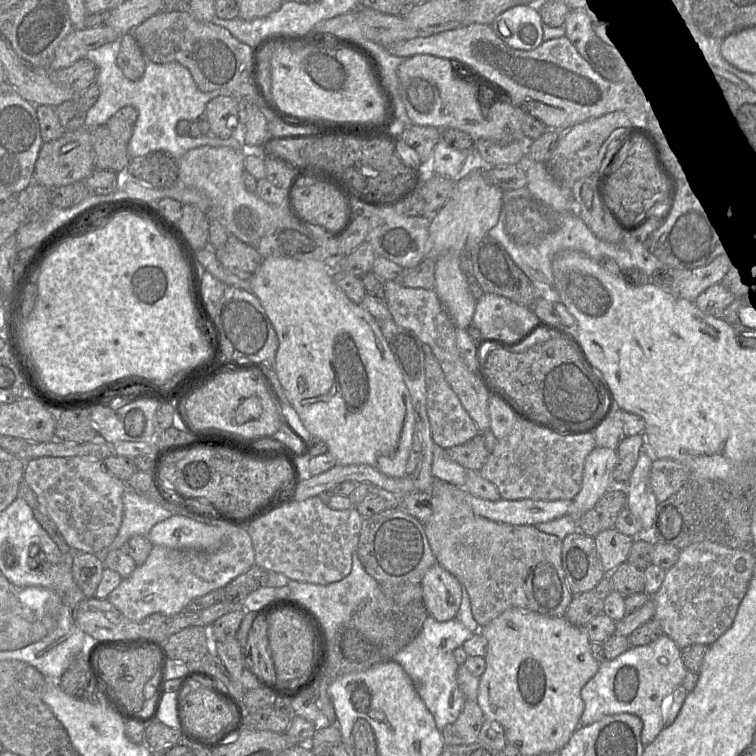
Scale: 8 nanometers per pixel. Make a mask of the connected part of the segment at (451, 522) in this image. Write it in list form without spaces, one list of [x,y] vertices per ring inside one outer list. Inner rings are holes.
[[[433,479],[431,488],[431,497],[433,513],[423,522],[424,531],[437,563],[445,570],[451,573],[466,589],[474,620],[480,627],[488,625],[492,620],[497,618],[504,611],[511,608],[526,609],[546,617],[564,617],[566,610],[574,597],[568,588],[565,580],[565,574],[561,563],[562,540],[552,534],[547,534],[536,529],[531,525],[511,525],[488,520],[475,514],[466,501],[466,490],[463,487],[455,486],[441,479]]]

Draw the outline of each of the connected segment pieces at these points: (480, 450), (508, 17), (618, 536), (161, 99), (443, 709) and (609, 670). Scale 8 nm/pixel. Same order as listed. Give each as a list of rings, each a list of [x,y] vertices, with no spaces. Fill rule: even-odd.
[[[479,433],[463,444],[445,449],[445,453],[449,459],[461,465],[467,471],[479,472],[490,451],[486,446],[483,435]]]
[[[520,4],[495,18],[490,27],[508,46],[530,51],[543,42],[543,23],[536,5]]]
[[[615,528],[603,530],[594,537],[605,574],[610,574],[620,564],[628,561],[634,540],[635,538],[625,535]]]
[[[117,39],[89,51],[85,56],[98,68],[95,84],[100,89],[100,95],[95,104],[86,111],[84,128],[95,129],[104,126],[121,108],[133,106],[138,111],[138,117],[133,125],[131,139],[127,145],[130,159],[152,151],[164,150],[178,160],[189,150],[201,146],[228,146],[243,149],[240,136],[221,139],[209,133],[193,138],[179,136],[176,132],[176,125],[180,120],[195,121],[205,112],[206,105],[210,100],[221,94],[226,94],[226,92],[200,90],[190,71],[178,62],[157,64],[146,58],[143,76],[137,81],[129,80],[116,62],[120,47],[120,40]]]
[[[428,615],[418,636],[392,659],[409,674],[440,731],[456,721],[467,700],[457,684],[456,674],[459,664],[453,652],[457,648],[462,648],[464,642],[471,639],[473,635],[474,633],[456,618],[438,622]]]
[[[663,634],[647,645],[630,647],[613,660],[599,664],[595,676],[581,690],[584,711],[580,726],[590,725],[609,715],[634,714],[643,722],[643,745],[650,744],[664,728],[664,703],[678,686],[683,685],[688,672],[681,658],[681,649]]]

